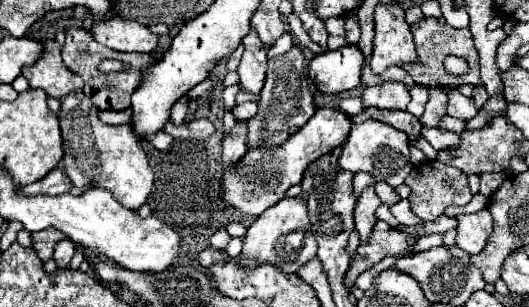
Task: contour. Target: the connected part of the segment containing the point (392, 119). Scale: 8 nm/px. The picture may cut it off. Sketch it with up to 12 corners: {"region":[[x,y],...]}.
{"region":[[363,109],[353,123],[375,119],[403,131],[421,135],[421,121],[407,111]]}

